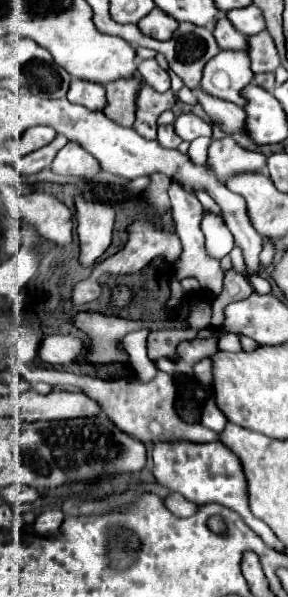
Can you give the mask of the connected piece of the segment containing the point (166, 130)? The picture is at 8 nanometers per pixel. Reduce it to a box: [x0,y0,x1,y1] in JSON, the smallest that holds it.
[158,125,182,149]

